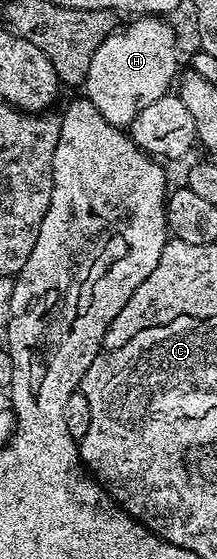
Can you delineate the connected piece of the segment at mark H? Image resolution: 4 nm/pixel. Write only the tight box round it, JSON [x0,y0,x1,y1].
[82,17,177,129]

